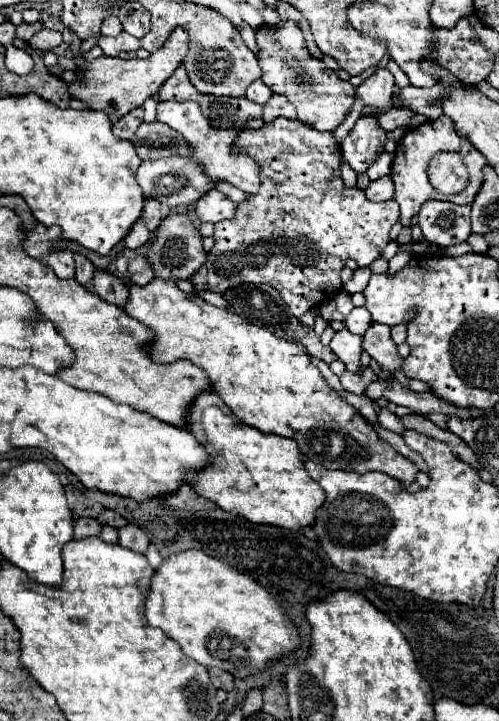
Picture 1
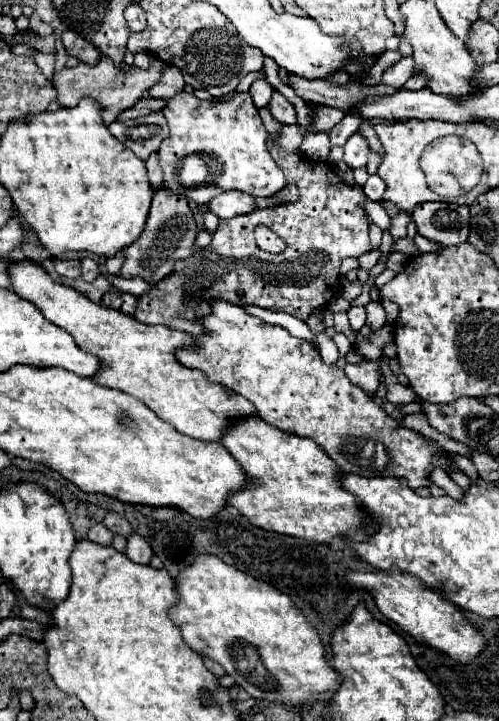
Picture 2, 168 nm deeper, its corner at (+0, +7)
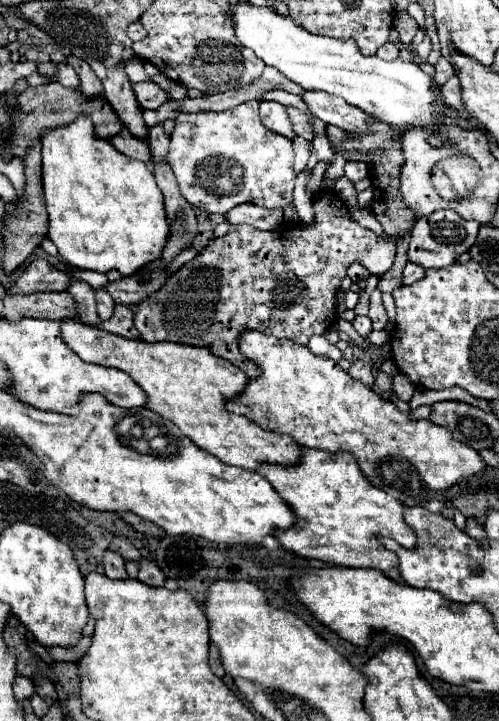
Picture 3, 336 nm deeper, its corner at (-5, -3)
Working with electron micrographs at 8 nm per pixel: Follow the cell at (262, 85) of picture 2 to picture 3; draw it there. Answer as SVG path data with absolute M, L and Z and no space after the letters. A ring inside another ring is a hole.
M260 100L260 118L266 128L270 128L276 134L282 134L286 138L294 138L296 132L292 130L292 124L288 124L286 108L278 102L268 102Z

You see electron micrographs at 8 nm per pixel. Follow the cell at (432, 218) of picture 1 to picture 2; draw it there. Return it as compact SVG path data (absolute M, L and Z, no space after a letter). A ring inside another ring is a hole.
M423 202L413 210L417 232L441 246L457 246L467 242L469 208L445 202Z

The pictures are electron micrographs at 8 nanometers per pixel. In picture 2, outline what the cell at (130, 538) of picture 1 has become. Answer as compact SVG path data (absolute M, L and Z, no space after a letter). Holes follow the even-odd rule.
M135 532L127 538L127 552L125 554L127 554L129 560L133 560L137 564L149 564L151 556L153 556L151 546L139 534L135 534Z

